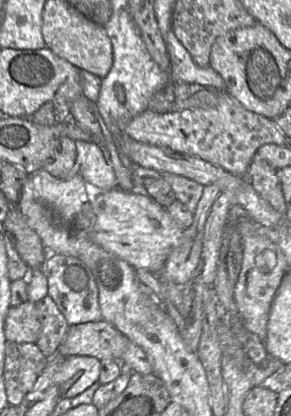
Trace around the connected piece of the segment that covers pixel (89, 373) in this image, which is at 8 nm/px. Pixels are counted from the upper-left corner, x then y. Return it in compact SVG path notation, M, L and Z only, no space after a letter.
M89 356L66 357L56 374L60 399L73 398L84 392L99 379L101 362Z

